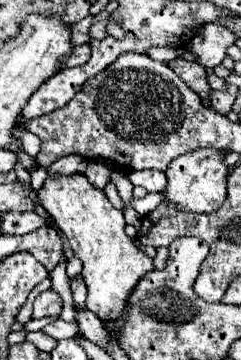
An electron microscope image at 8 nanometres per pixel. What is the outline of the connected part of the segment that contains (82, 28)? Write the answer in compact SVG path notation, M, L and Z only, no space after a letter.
M86 16L84 20L68 26L68 30L72 32L72 44L74 44L74 46L84 44L84 42L90 40L90 38L88 38L88 28L90 28L90 26L92 26L92 16Z

